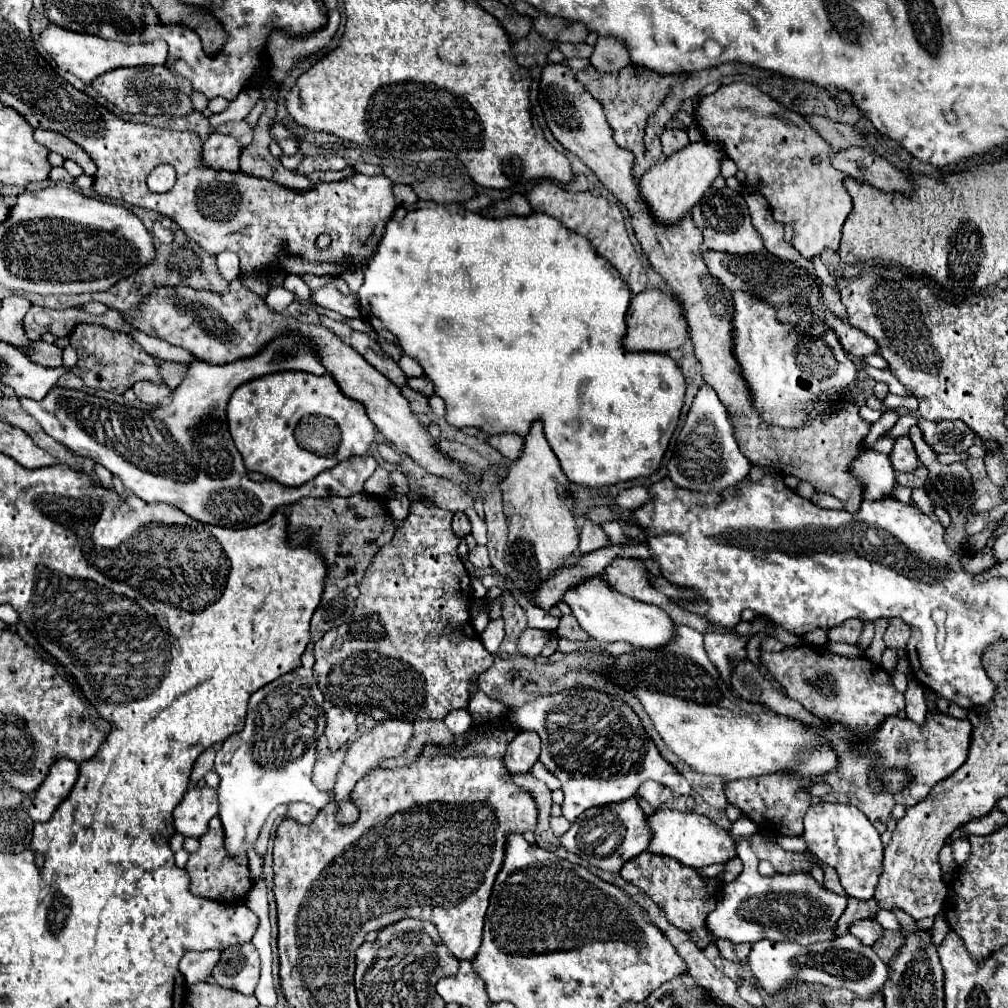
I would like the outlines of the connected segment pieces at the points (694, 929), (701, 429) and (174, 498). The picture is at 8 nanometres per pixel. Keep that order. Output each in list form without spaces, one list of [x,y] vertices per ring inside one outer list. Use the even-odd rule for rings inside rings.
[[[643,851],[635,859],[629,859],[621,869],[621,877],[641,887],[667,913],[667,919],[673,925],[691,935],[699,949],[705,949],[711,943],[711,935],[705,929],[705,919],[720,900],[717,899],[723,888],[720,880],[701,877],[695,869],[681,865],[677,859],[671,859],[667,855],[655,855],[649,851]]]
[[[703,385],[697,391],[695,401],[689,409],[687,421],[677,437],[675,455],[669,459],[667,469],[675,485],[691,489],[691,491],[699,491],[699,493],[709,493],[709,491],[721,493],[723,489],[735,485],[737,475],[739,475],[739,481],[747,477],[749,461],[737,447],[729,413],[725,405],[719,401],[713,387]]]
[[[293,333],[273,339],[259,355],[235,363],[211,365],[199,359],[191,361],[185,379],[173,391],[167,407],[141,411],[61,387],[53,387],[41,401],[21,399],[21,407],[37,419],[49,437],[77,455],[91,457],[95,463],[105,465],[143,501],[171,503],[201,523],[243,529],[267,521],[275,509],[297,503],[303,497],[351,497],[363,493],[363,483],[379,465],[375,457],[361,455],[337,463],[337,467],[319,473],[301,487],[285,487],[273,479],[263,483],[251,481],[241,453],[233,447],[225,407],[231,393],[241,383],[277,371],[321,375],[325,369],[311,345],[301,335]]]

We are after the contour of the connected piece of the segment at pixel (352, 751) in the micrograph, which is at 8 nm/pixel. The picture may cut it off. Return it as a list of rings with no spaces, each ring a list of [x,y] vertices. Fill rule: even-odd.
[[[385,719],[385,721],[377,721],[377,733],[375,727],[367,733],[363,733],[357,741],[353,741],[345,753],[343,765],[337,773],[337,781],[333,787],[333,801],[337,803],[337,821],[343,825],[351,825],[359,819],[359,807],[353,803],[351,799],[351,791],[355,789],[355,783],[365,777],[373,767],[379,765],[379,759],[383,757],[397,757],[407,749],[409,740],[413,734],[413,723],[408,721],[397,721],[397,719]]]

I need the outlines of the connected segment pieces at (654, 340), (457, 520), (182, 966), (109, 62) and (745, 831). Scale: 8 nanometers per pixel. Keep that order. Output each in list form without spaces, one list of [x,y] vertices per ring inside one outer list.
[[[647,289],[641,291],[631,299],[629,311],[627,311],[627,335],[623,339],[623,347],[629,351],[657,351],[657,353],[669,353],[671,349],[681,347],[687,339],[687,321],[683,319],[683,309],[673,295],[667,295],[659,289]]]
[[[455,513],[453,517],[453,531],[457,537],[465,537],[471,533],[471,525],[469,525],[469,519],[465,513]]]
[[[189,951],[183,955],[183,959],[179,963],[179,971],[183,973],[183,977],[189,985],[207,981],[215,963],[219,961],[219,955],[221,955],[221,951]]]
[[[49,23],[41,33],[39,39],[43,43],[43,49],[55,59],[55,63],[63,69],[73,73],[75,77],[83,79],[85,83],[91,83],[101,73],[107,73],[117,67],[135,67],[135,65],[161,65],[167,57],[167,45],[163,41],[153,41],[149,45],[143,43],[121,43],[121,41],[107,41],[95,35],[87,33],[75,33],[69,29],[63,29],[59,25]]]
[[[743,815],[742,818],[739,818],[732,823],[729,833],[733,839],[738,839],[741,836],[752,835],[758,830],[756,823],[751,821],[747,816]]]

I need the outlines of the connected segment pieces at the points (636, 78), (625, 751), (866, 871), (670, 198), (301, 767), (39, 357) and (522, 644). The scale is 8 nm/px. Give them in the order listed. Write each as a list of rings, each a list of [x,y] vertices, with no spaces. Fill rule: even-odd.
[[[591,65],[585,67],[583,71],[577,71],[577,79],[585,85],[585,89],[591,91],[591,95],[597,97],[603,103],[605,115],[607,115],[607,121],[613,129],[613,139],[617,141],[617,145],[635,153],[635,157],[637,157],[635,175],[637,177],[641,177],[649,169],[649,163],[645,161],[645,145],[643,145],[647,117],[655,113],[655,109],[669,95],[671,87],[675,83],[681,83],[681,79],[685,79],[685,77],[687,77],[687,73],[661,75],[661,73],[655,73],[655,71],[651,71],[643,65],[629,65],[629,67],[625,67],[623,71],[617,71],[617,73],[597,71]]]
[[[573,687],[565,691],[557,691],[553,695],[539,695],[533,701],[511,709],[509,719],[519,725],[521,731],[537,731],[541,737],[541,763],[557,775],[561,781],[561,791],[565,793],[565,801],[561,805],[563,817],[567,817],[571,823],[589,807],[599,807],[599,805],[609,805],[617,801],[625,801],[633,795],[637,795],[637,789],[641,783],[647,779],[655,779],[657,783],[671,787],[673,793],[687,795],[691,793],[691,785],[687,779],[669,763],[661,757],[659,749],[643,731],[641,719],[637,713],[629,707],[629,703],[621,701],[619,697],[611,697],[605,691],[599,689],[589,689],[589,687]],[[579,771],[619,771],[619,773],[605,773],[605,775],[583,775]]]
[[[841,803],[811,805],[805,813],[803,839],[811,853],[815,853],[825,865],[839,873],[839,881],[849,897],[861,901],[873,897],[883,869],[883,843],[879,831],[857,807]]]
[[[709,139],[689,143],[681,151],[675,151],[675,155],[659,159],[639,179],[641,195],[649,203],[653,217],[663,225],[671,225],[671,223],[683,219],[685,215],[689,215],[693,205],[703,197],[707,187],[721,173],[721,161],[723,159],[727,159],[723,145],[719,141],[709,141]]]
[[[305,667],[289,671],[251,695],[243,731],[231,735],[215,759],[215,771],[221,777],[217,787],[219,817],[229,853],[245,853],[249,845],[255,845],[267,815],[277,805],[305,801],[321,809],[331,801],[331,795],[321,793],[311,781],[317,737],[325,729],[323,701],[313,671]]]
[[[41,339],[31,341],[31,351],[23,351],[33,363],[43,367],[61,367],[61,349]]]
[[[525,629],[517,641],[517,655],[533,659],[541,653],[543,645],[547,643],[547,631],[543,629]]]

